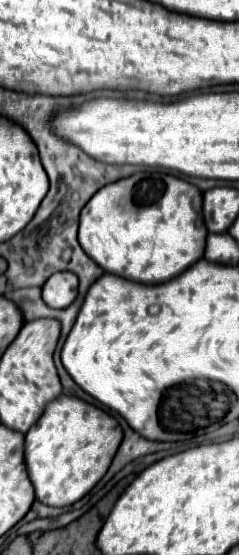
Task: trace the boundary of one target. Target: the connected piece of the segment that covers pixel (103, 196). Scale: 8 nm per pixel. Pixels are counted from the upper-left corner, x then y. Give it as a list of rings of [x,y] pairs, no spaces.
[[[135,173],[131,177],[101,187],[89,199],[89,203],[81,211],[79,243],[83,251],[109,273],[117,273],[119,277],[137,283],[163,283],[177,277],[179,273],[183,273],[187,267],[191,267],[195,261],[203,257],[207,227],[199,213],[203,211],[201,203],[203,203],[203,193],[195,185],[175,175]]]

